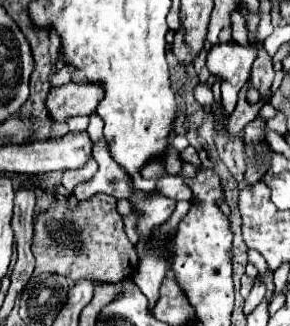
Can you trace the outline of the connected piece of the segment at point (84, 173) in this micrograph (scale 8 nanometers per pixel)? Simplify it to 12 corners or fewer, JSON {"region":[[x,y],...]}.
{"region":[[97,162],[63,172],[63,188],[73,194],[79,184],[91,180]]}

